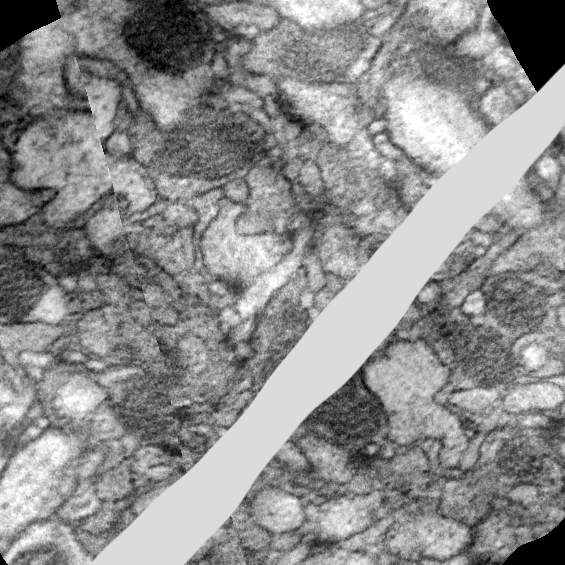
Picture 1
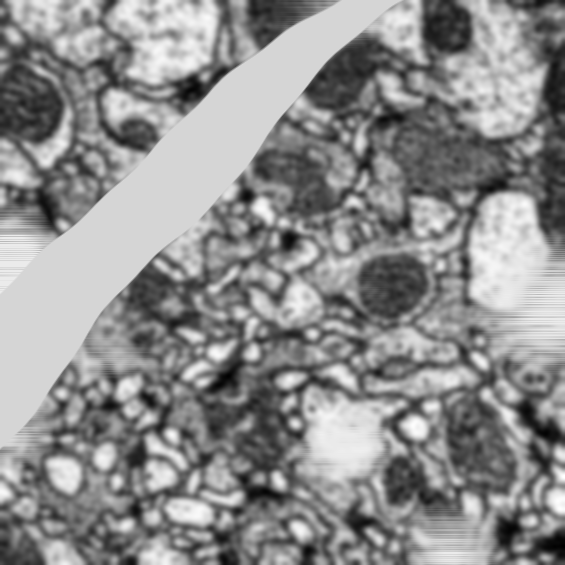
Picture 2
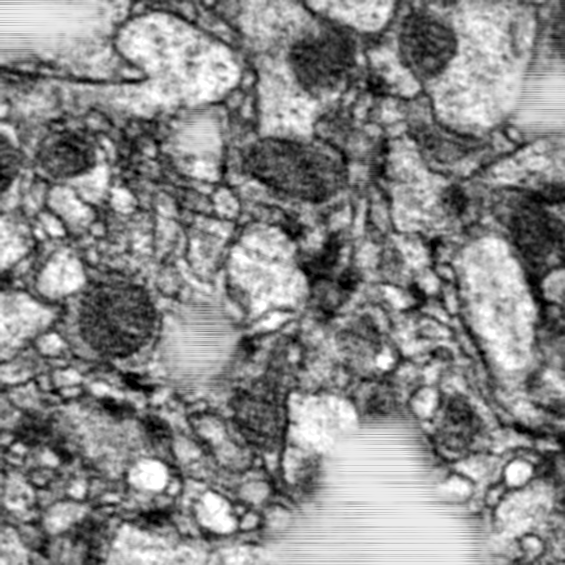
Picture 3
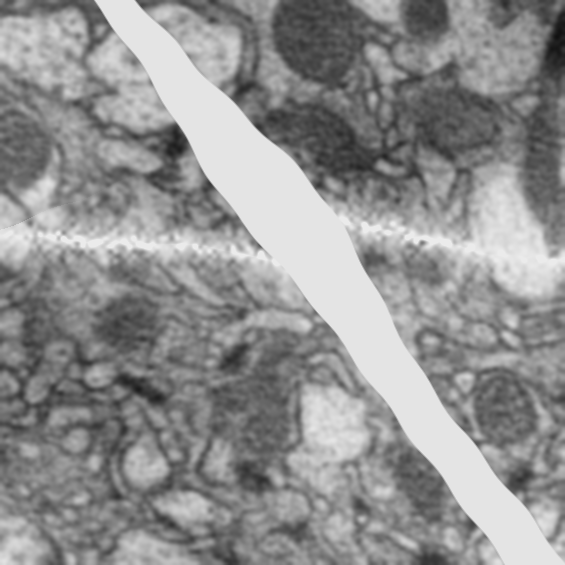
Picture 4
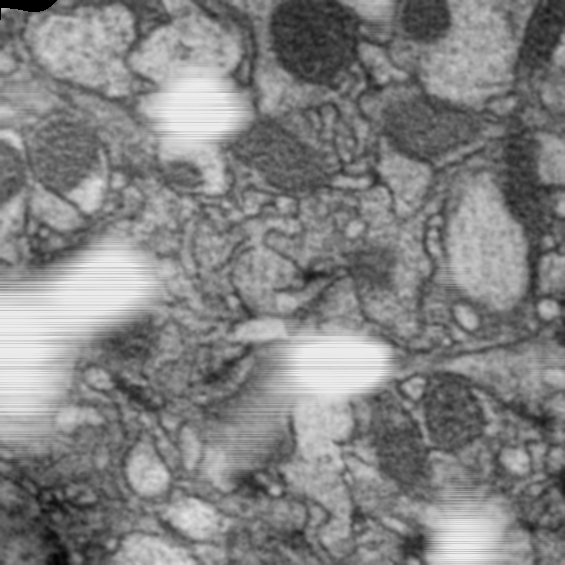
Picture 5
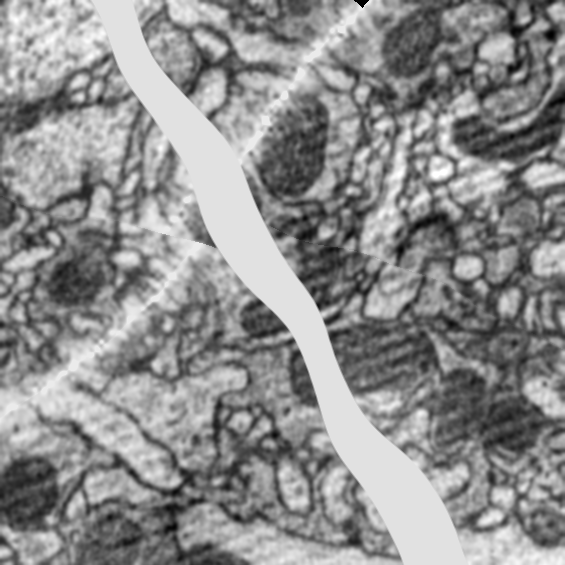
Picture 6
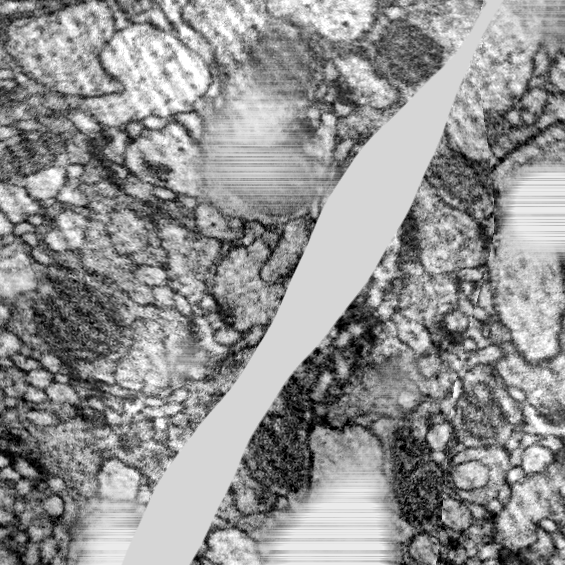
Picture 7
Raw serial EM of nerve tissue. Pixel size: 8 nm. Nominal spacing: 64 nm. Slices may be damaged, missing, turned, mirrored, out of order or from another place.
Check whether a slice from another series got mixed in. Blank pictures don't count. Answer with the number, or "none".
6

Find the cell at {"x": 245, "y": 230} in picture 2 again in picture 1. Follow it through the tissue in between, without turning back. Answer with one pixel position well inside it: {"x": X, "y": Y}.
{"x": 158, "y": 224}

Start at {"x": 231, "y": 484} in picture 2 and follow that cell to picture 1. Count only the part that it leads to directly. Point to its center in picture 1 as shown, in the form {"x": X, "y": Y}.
{"x": 335, "y": 464}

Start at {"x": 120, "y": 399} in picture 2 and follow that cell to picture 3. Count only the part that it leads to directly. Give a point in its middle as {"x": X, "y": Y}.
{"x": 70, "y": 377}

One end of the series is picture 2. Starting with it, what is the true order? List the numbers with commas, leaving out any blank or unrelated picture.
2, 4, 5, 1, 7, 3

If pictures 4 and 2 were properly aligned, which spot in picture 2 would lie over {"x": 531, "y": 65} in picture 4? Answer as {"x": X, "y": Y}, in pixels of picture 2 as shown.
{"x": 533, "y": 106}

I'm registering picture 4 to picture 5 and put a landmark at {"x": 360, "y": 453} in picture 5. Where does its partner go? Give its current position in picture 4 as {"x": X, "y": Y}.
{"x": 377, "y": 474}

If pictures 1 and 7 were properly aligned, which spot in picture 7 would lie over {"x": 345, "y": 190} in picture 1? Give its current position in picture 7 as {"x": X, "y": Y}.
{"x": 412, "y": 317}

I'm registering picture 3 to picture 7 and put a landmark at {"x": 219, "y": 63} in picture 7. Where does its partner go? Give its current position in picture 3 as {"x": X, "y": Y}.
{"x": 255, "y": 58}

